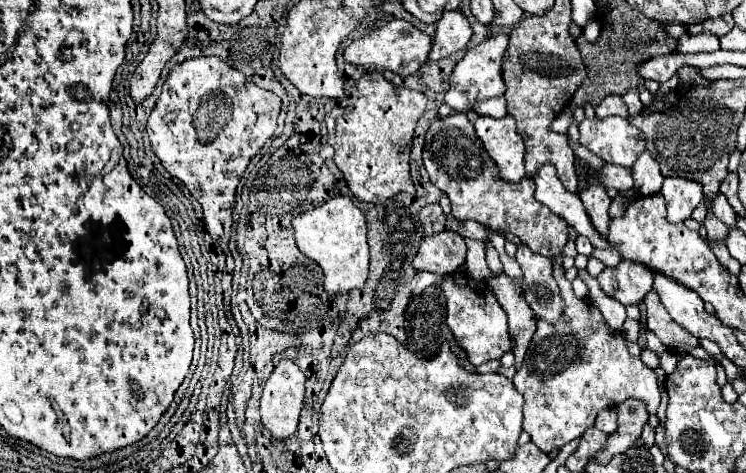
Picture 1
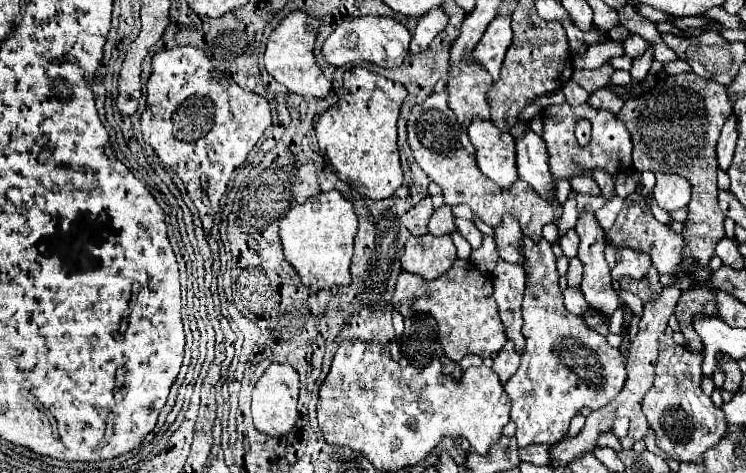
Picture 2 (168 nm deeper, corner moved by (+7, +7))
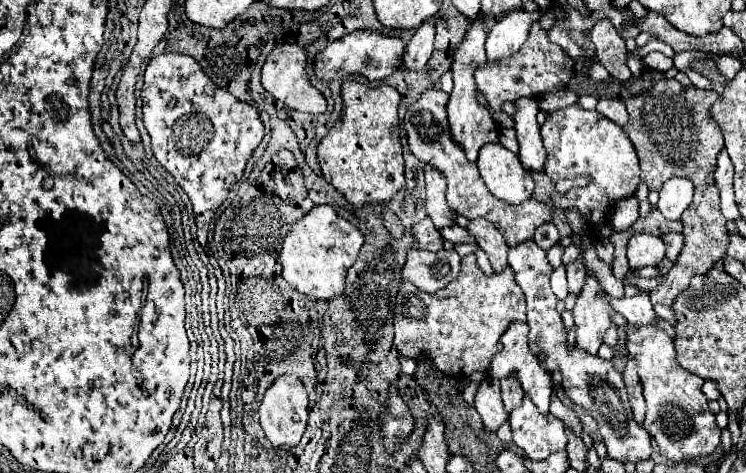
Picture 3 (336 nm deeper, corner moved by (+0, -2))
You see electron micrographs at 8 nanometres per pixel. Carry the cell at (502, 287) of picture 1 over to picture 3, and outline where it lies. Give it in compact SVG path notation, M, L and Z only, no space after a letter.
M509 377L509 379L501 379L501 399L503 399L503 407L507 411L507 415L517 409L517 405L521 405L523 401L523 389L519 385L517 379Z

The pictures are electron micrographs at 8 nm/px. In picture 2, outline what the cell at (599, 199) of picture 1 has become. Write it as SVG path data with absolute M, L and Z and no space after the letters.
M584 210L578 218L576 232L580 236L578 258L584 262L584 278L582 278L582 292L590 304L590 308L604 312L610 316L618 306L620 300L612 290L610 266L604 260L604 230L600 228L594 212Z

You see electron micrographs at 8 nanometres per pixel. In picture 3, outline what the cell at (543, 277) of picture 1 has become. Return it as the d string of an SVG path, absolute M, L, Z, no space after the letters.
M473 219L467 225L469 235L475 239L477 247L483 249L489 257L489 263L493 267L493 271L501 271L507 265L507 243L503 239L503 235L499 233L499 229L495 225L491 225L485 219Z

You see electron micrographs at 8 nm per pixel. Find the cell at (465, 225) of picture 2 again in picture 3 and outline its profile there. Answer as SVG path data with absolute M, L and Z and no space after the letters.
M451 225L451 227L445 227L445 229L439 229L441 237L451 241L451 243L473 243L473 237L459 225Z

